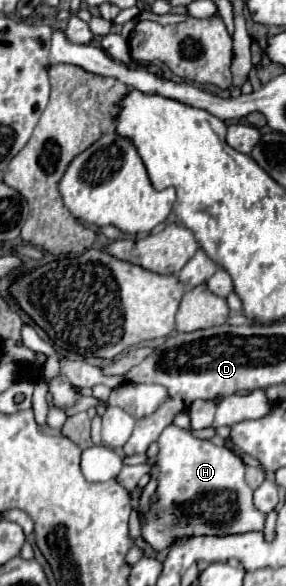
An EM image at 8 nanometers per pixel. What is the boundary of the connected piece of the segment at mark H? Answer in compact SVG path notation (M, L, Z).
M169 425L163 429L153 477L159 481L157 509L147 509L149 523L141 525L143 539L157 551L171 541L191 535L225 535L259 531L265 513L253 503L253 489L245 481L245 463L227 447L197 439L193 433Z

